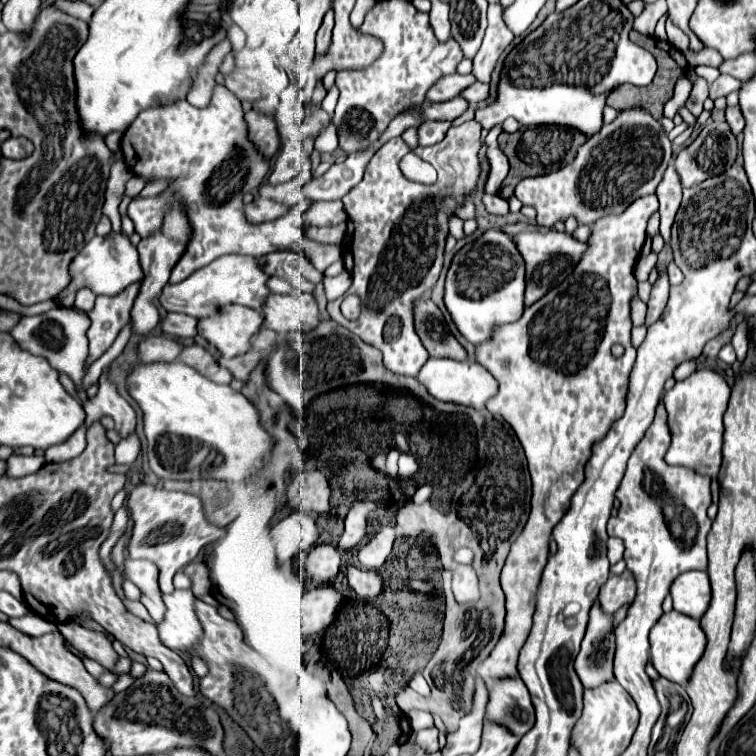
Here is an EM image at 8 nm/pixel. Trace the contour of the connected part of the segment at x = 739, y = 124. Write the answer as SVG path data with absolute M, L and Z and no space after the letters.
M728 107L728 109L726 109L726 123L730 125L732 135L740 135L742 129L744 129L744 117L742 117L742 111L740 111L738 107Z

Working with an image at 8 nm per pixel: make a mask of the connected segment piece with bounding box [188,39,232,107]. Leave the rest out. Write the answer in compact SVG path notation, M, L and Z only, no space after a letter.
M224 39L224 41L220 41L220 43L206 55L204 65L200 67L198 77L194 79L194 83L192 83L190 91L188 91L188 101L190 101L192 105L196 105L196 107L206 107L206 105L208 105L208 101L210 101L210 97L212 97L212 89L214 89L214 85L216 85L214 77L216 77L216 73L218 73L218 69L220 69L220 63L222 63L224 57L226 57L225 54L231 51L232 45L230 45L230 41Z

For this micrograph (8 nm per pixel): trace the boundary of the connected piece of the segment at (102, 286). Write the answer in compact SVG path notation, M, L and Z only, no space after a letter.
M110 233L106 237L96 235L72 259L68 271L70 271L70 283L56 297L56 303L64 305L64 307L72 307L72 301L80 289L90 289L90 291L94 291L94 295L118 295L124 287L142 279L142 267L138 261L136 247L130 243L130 239L126 235L116 235L116 233Z

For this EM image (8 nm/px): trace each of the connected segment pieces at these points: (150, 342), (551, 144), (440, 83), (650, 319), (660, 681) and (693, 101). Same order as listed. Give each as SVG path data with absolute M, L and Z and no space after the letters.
M148 335L142 337L142 341L136 347L138 359L142 363L156 363L156 361L176 361L182 345L170 337L162 335Z
M558 125L522 127L512 135L510 133L500 133L498 143L500 143L504 155L510 161L510 171L508 171L508 177L504 179L498 195L502 199L508 199L512 195L514 187L518 185L518 181L522 181L524 177L552 173L552 171L568 165L576 157L576 149L582 145L582 141L584 141L582 133L578 133L578 131L560 131Z
M452 73L452 75L446 75L444 79L438 79L426 93L426 99L428 101L448 101L448 99L454 99L458 97L458 93L468 87L470 83L474 83L472 75L458 75L458 73Z
M658 267L658 281L652 285L652 293L650 293L650 301L648 301L646 325L652 325L660 319L660 315L666 307L666 301L668 301L668 289L670 289L670 283L668 283L666 269L660 271L660 267Z
M658 677L658 679L652 679L652 685L654 685L654 691L656 691L656 699L658 699L658 703L660 703L660 717L658 717L658 721L654 723L654 727L664 727L664 717L666 717L668 707L670 707L668 695L670 695L672 691L676 691L676 683L672 683L672 681L664 679L664 677Z
M698 77L698 79L692 83L692 91L690 91L690 97L688 97L688 101L686 101L684 107L686 107L694 117L698 117L698 115L702 113L702 105L704 105L706 97L708 97L708 83L706 83L702 77Z

